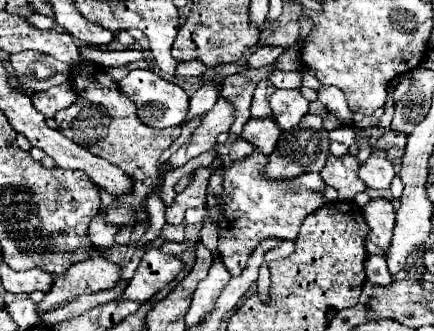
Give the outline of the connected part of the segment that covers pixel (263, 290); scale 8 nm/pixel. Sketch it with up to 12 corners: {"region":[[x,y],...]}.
{"region":[[268,265],[260,267],[258,295],[262,299],[268,297],[270,287],[270,271]]}

